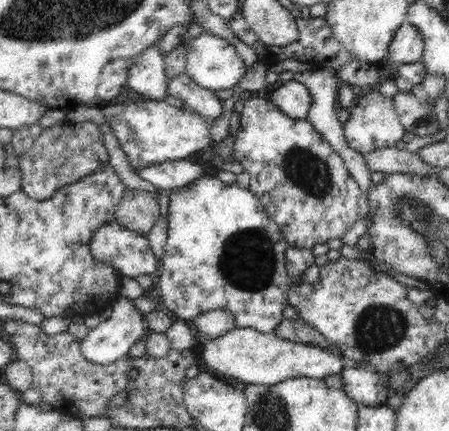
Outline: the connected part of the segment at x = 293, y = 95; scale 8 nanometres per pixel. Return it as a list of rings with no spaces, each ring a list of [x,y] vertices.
[[[295,79],[280,82],[279,88],[269,92],[267,97],[293,119],[305,119],[311,106],[309,89]]]

